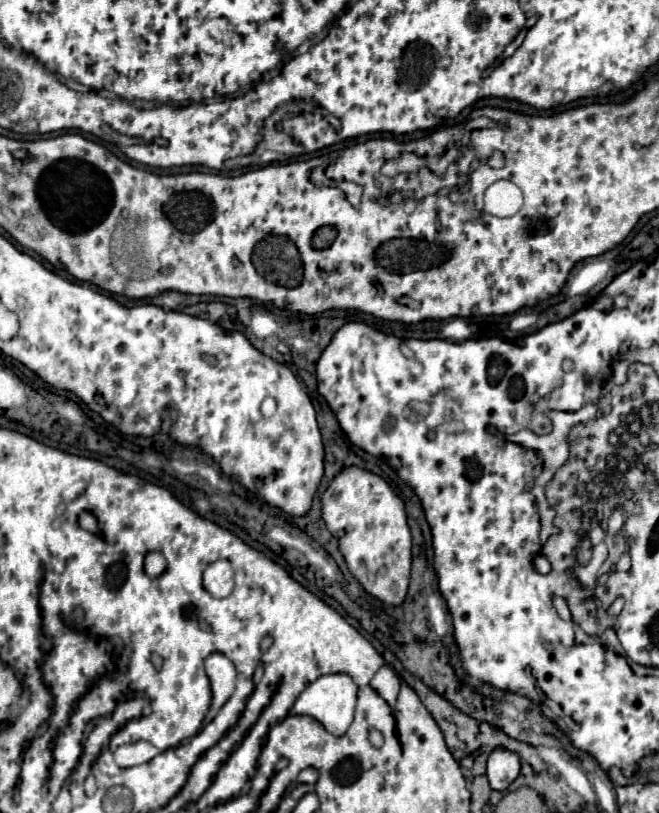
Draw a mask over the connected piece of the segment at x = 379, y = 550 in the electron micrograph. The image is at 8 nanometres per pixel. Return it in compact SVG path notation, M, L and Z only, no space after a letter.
M344 466L332 478L320 500L322 520L340 540L340 552L354 578L378 600L392 606L402 604L412 566L412 536L406 522L404 502L378 474L358 466Z

